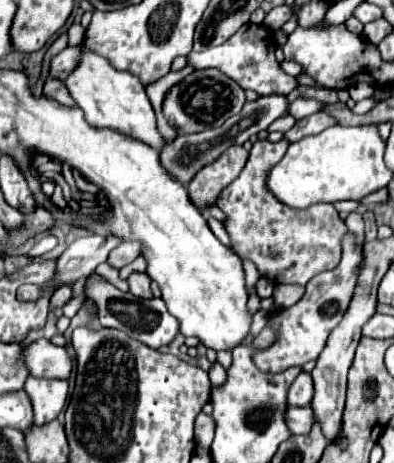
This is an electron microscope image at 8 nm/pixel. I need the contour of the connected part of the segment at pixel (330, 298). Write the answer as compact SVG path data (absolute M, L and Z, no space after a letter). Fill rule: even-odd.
M348 232L342 240L342 262L334 270L314 276L306 284L304 298L298 304L284 308L278 316L274 316L272 326L278 332L278 342L274 346L270 346L268 350L254 354L256 366L262 372L282 372L290 366L302 366L320 356L322 348L326 346L328 334L332 332L332 328L336 328L336 324L340 324L340 320L352 300L352 292L356 286L356 276L360 272L362 258L364 258L362 248L358 248L354 244L354 234Z

